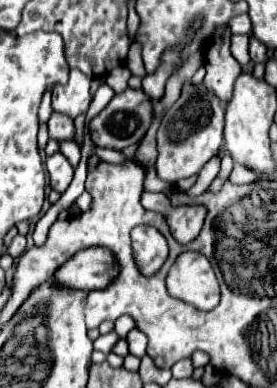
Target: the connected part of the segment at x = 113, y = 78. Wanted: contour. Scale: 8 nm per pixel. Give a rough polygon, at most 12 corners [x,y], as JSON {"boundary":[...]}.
{"boundary":[[126,65],[112,69],[106,83],[120,93],[128,87],[130,69]]}

